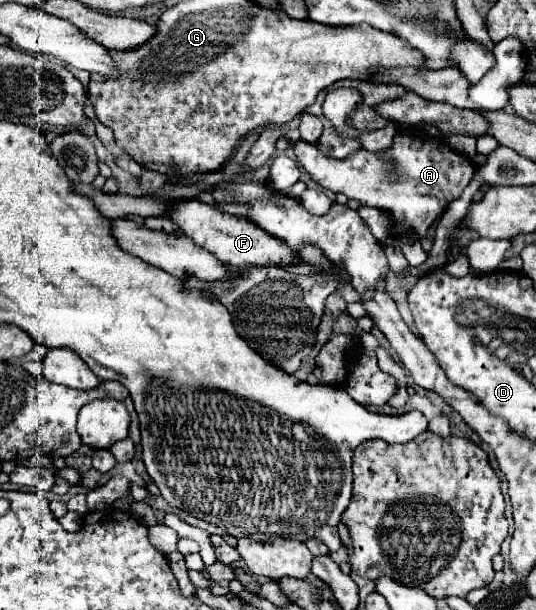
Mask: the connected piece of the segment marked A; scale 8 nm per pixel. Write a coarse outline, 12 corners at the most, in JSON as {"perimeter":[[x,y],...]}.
{"perimeter":[[441,137],[333,161],[303,139],[321,187],[389,211],[393,237],[427,237],[463,193],[471,159]]}

